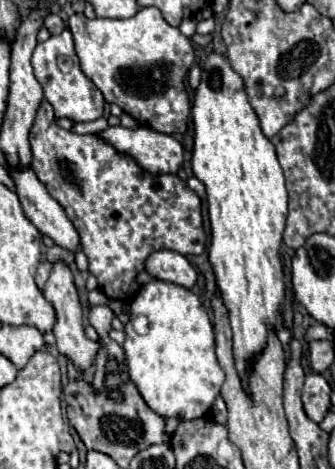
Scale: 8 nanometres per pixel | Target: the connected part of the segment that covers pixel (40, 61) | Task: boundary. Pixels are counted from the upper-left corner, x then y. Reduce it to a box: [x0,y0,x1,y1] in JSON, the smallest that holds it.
[32,28,104,122]

